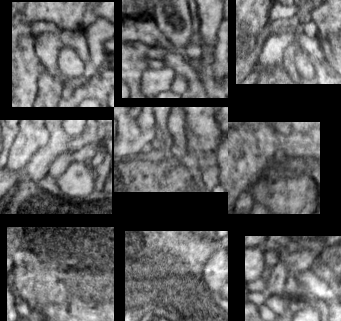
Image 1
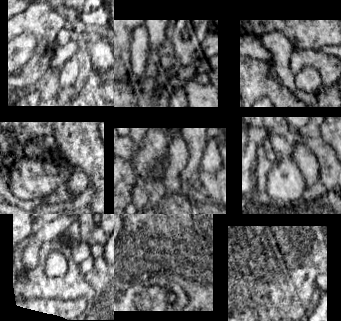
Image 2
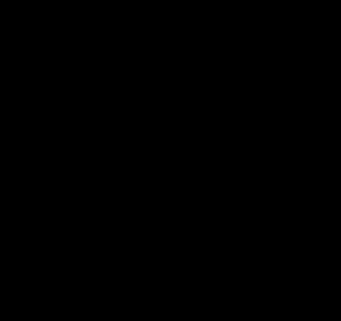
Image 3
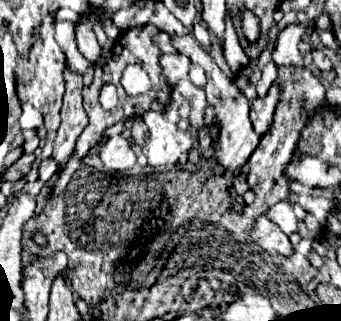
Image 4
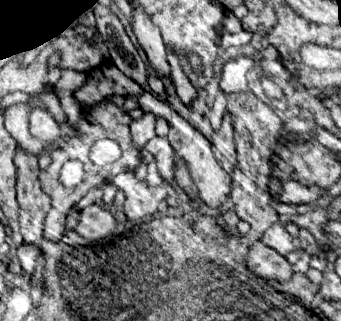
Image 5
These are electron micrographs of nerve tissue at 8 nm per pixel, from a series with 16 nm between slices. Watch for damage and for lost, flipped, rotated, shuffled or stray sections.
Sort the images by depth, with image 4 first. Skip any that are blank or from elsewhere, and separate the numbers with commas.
4, 5, 1, 2

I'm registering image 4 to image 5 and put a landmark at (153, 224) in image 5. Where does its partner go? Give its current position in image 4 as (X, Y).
(169, 176)

